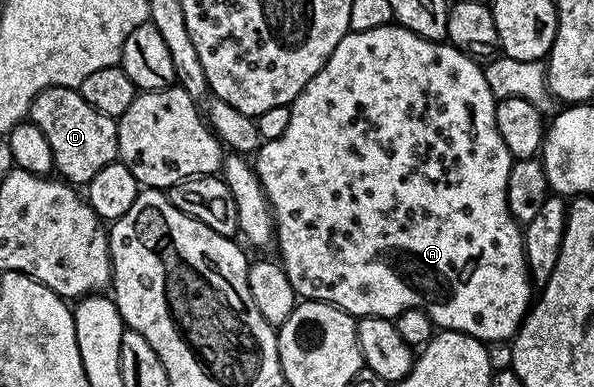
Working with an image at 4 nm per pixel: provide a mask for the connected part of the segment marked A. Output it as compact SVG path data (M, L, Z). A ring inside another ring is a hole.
M400 25L350 31L335 45L323 69L293 98L287 129L274 140L264 140L255 153L255 170L273 210L275 248L281 254L279 262L287 273L287 281L291 281L302 300L330 303L354 317L378 315L391 320L407 309L423 309L431 317L434 328L467 333L486 345L509 341L516 335L534 302L535 287L525 264L522 228L513 220L507 205L507 177L514 158L507 145L503 145L503 137L499 137L495 125L497 100L488 88L484 71L482 64L464 55L452 43L424 39Z

